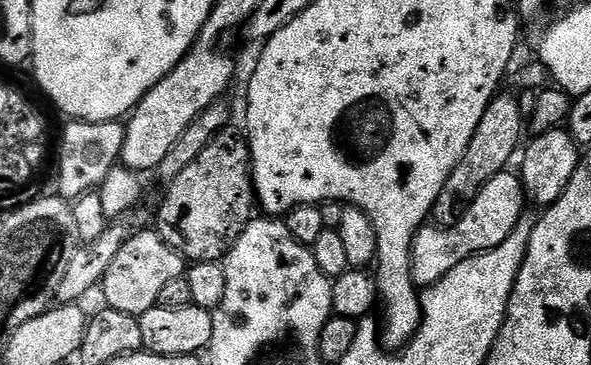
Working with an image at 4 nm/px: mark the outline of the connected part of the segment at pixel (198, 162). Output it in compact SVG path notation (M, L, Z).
M229 126L214 134L206 150L202 150L202 154L198 154L198 158L194 158L194 162L190 162L190 166L186 166L186 170L182 170L182 174L178 174L178 178L165 187L168 189L156 212L154 230L171 248L178 250L185 261L197 264L223 261L234 242L238 242L242 230L246 230L254 218L252 207L255 209L258 201L256 190L252 187L252 151L248 149L247 135L243 131L235 132L234 128Z

